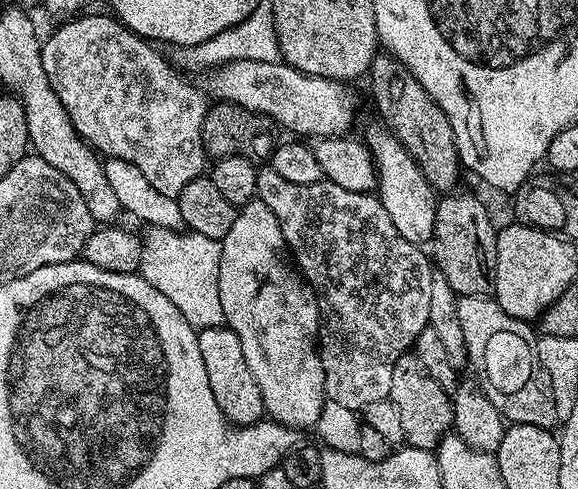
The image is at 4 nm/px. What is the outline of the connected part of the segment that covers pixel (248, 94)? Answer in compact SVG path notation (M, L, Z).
M282 60L273 63L257 63L256 61L234 61L210 70L206 88L211 88L210 96L219 101L237 103L249 111L257 111L266 117L272 117L280 130L288 129L288 134L299 139L316 137L341 137L352 132L351 124L355 121L355 112L359 109L359 97L351 90L350 84L342 81L331 81L327 77L314 77L308 73L297 71Z

